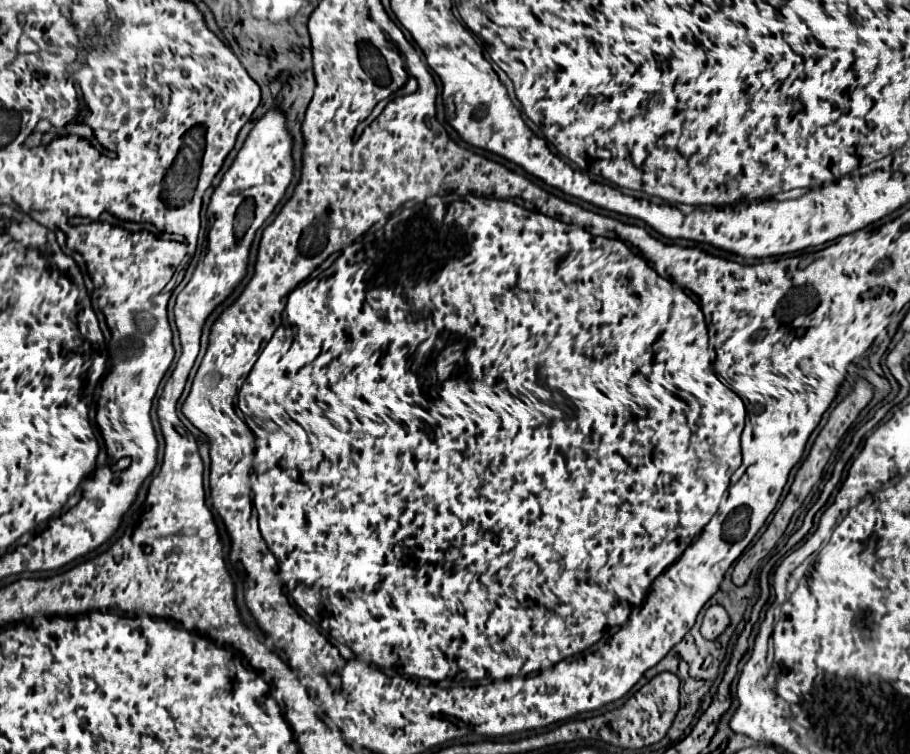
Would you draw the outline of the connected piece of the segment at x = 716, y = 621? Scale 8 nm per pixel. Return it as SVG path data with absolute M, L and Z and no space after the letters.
M719 604L712 605L705 611L703 625L701 625L701 635L705 639L715 639L723 633L723 629L727 625L729 625L727 611Z

